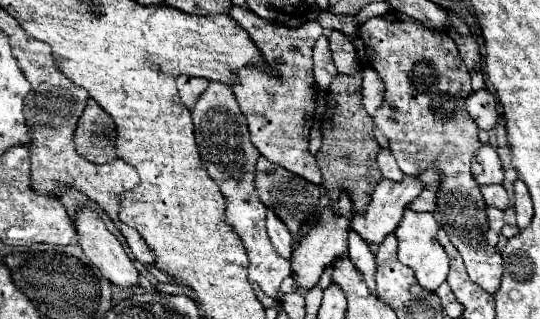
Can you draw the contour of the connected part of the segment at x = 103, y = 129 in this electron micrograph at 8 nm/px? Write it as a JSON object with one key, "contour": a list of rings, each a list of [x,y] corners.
{"contour":[[[88,98],[74,132],[74,146],[82,158],[94,164],[106,164],[118,158],[114,144],[114,122],[92,98]]]}

